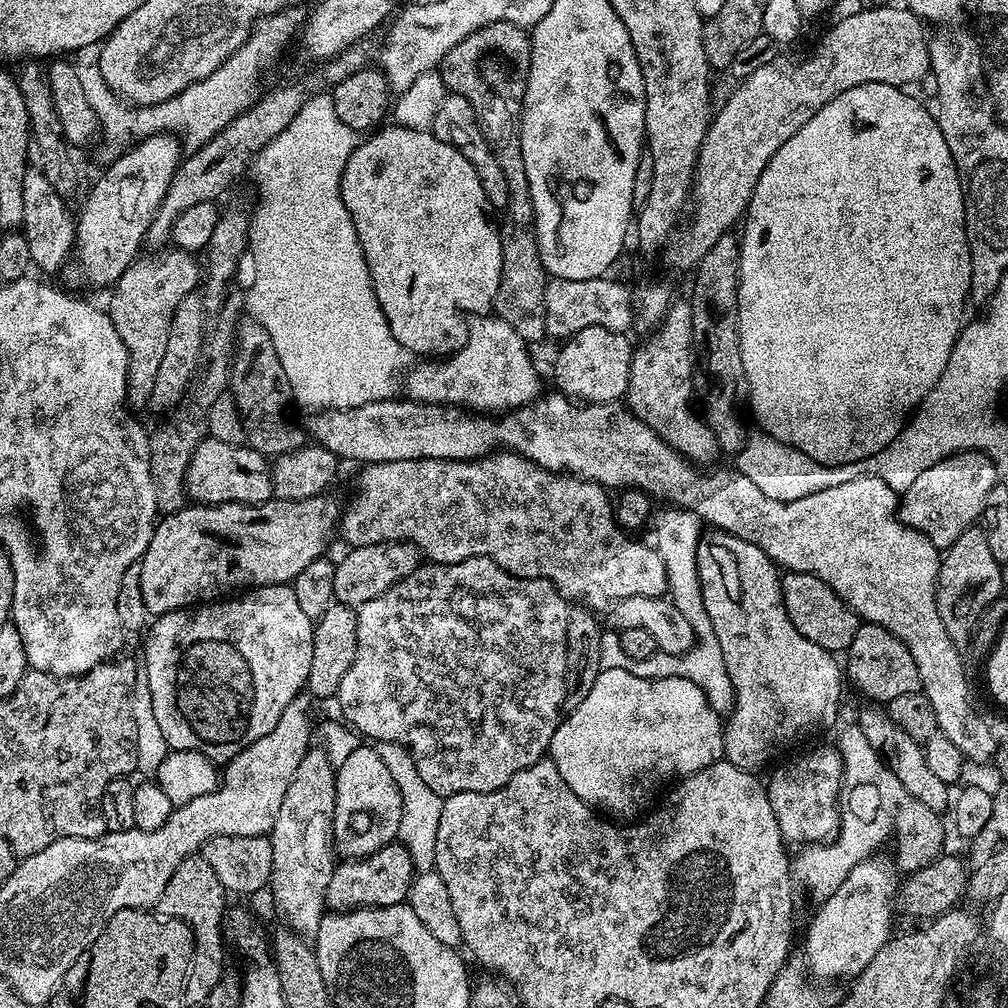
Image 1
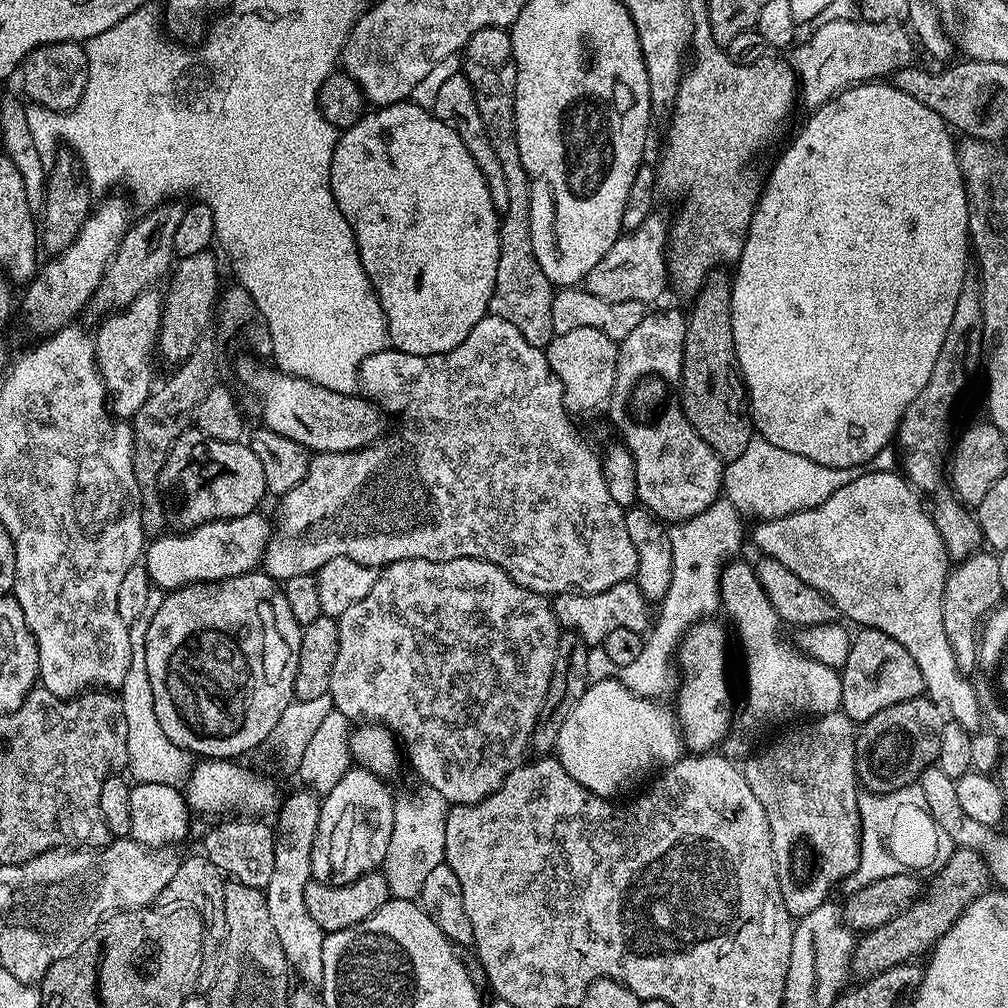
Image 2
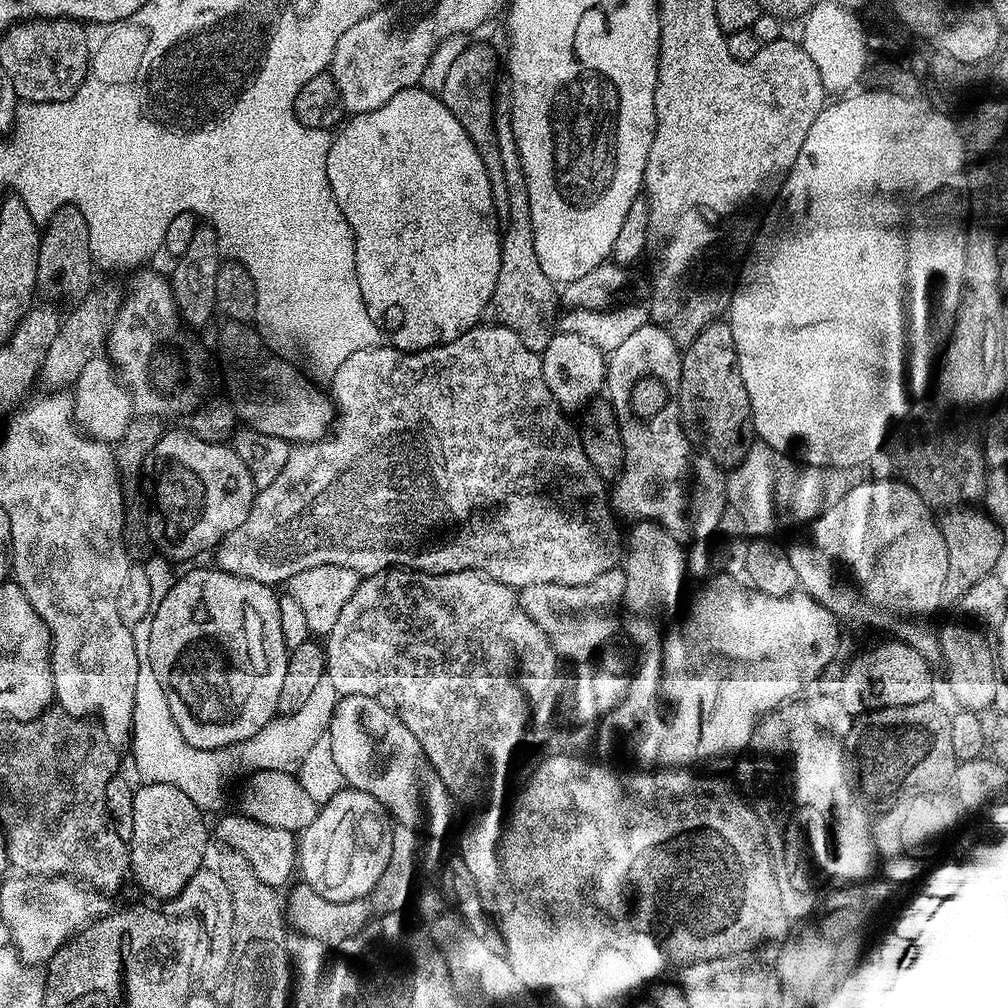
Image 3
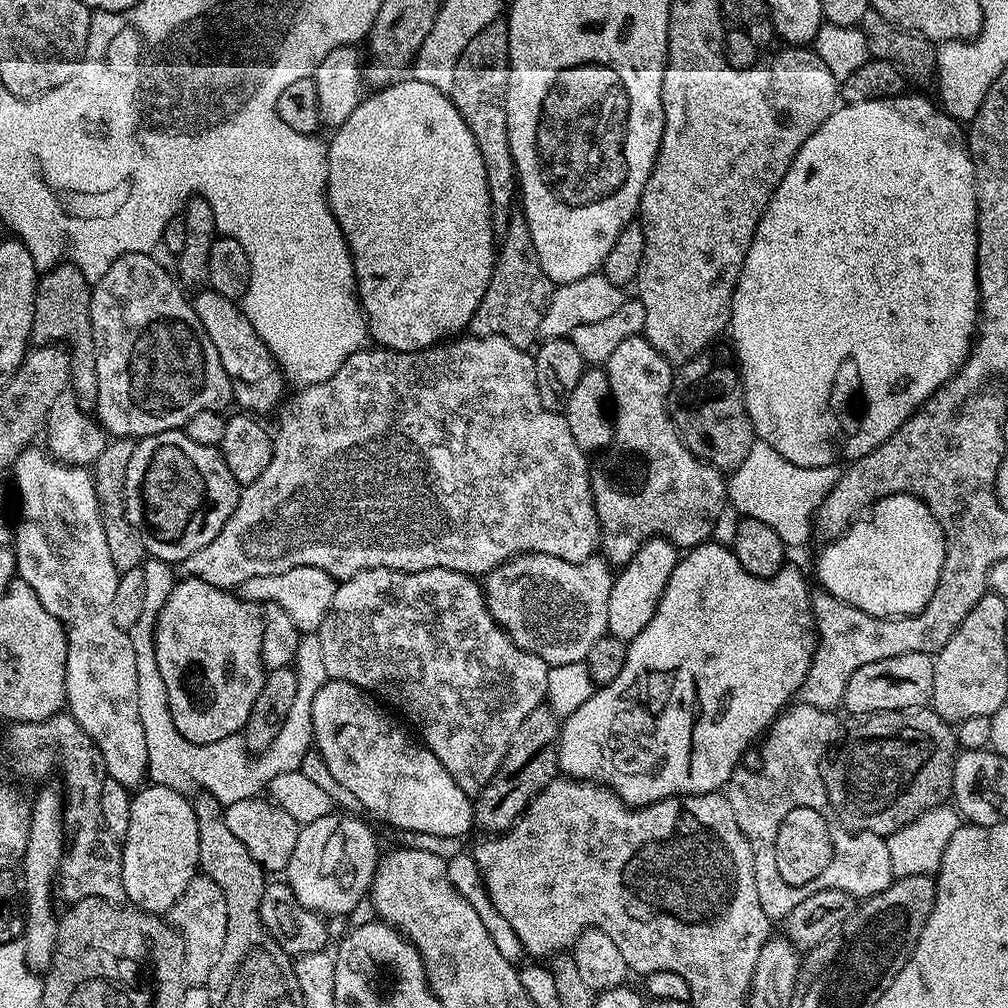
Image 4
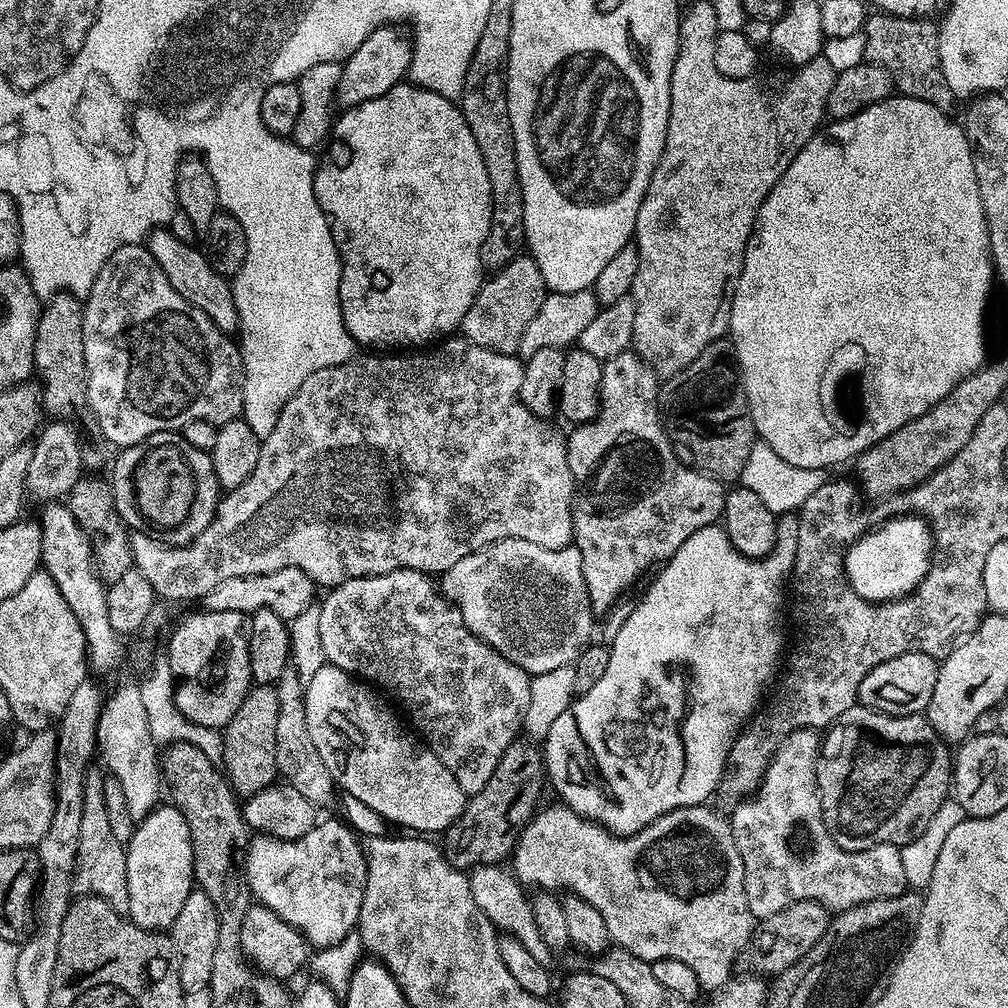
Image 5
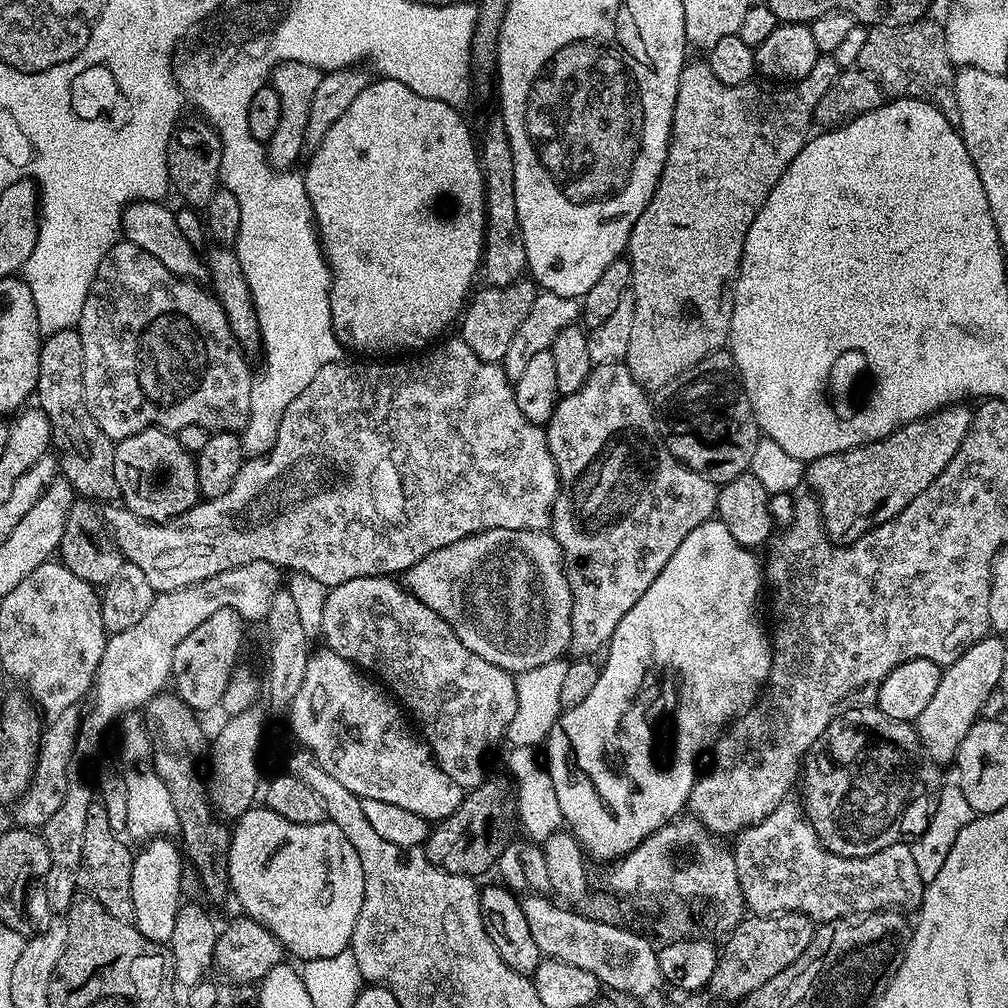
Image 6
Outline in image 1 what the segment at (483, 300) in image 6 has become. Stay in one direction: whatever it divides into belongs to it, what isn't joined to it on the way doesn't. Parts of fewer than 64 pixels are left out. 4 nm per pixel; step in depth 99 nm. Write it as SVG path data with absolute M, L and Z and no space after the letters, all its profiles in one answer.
M499 20L462 38L462 42L446 54L438 69L447 91L466 98L466 102L474 106L474 114L488 149L498 158L498 166L502 166L502 174L506 174L506 183L510 186L510 202L502 212L505 224L503 220L499 225L502 274L494 312L502 322L514 326L526 342L545 339L546 286L550 279L540 257L540 244L536 241L534 202L530 198L530 182L522 162L520 115L524 109L531 49L532 42L525 29Z

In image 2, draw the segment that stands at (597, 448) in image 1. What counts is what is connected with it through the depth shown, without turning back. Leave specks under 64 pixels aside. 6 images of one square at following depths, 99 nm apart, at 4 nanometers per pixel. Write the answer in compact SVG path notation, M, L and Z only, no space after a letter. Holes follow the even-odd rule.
M250 360L238 361L236 368L237 378L260 399L263 427L290 438L290 442L298 442L309 453L356 452L385 435L385 413L363 395L326 390L275 366L259 368ZM868 470L854 478L854 482L842 486L842 490L834 490L826 502L810 510L759 521L753 532L751 529L750 540L761 548L764 556L772 556L782 562L786 570L794 570L802 582L827 596L836 605L837 613L845 616L845 621L853 620L860 628L877 628L882 630L882 634L890 634L890 638L899 642L910 658L914 658L918 670L922 670L924 692L943 705L955 723L975 734L981 731L982 713L973 681L961 672L954 650L950 650L950 638L946 638L946 626L942 622L944 587L950 571L948 551L929 509L926 504L924 508L919 498L917 489L899 471Z

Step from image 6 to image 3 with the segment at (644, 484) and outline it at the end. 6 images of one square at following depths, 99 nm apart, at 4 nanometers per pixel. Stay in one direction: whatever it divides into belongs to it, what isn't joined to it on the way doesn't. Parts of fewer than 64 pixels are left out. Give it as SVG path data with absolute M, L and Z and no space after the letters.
M646 323L630 338L618 345L618 350L607 353L606 396L610 401L622 434L624 465L610 488L610 503L617 517L644 517L661 524L681 542L705 540L716 532L716 526L728 504L728 485L721 465L705 456L688 440L680 426L680 407L676 401L682 374L681 345L666 334L661 324Z

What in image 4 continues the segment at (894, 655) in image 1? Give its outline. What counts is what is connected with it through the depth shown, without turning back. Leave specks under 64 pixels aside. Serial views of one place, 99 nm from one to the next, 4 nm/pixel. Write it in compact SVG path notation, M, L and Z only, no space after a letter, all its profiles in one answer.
M926 652L898 654L894 658L882 658L882 662L870 662L850 678L844 695L843 711L853 712L853 717L867 716L869 712L902 712L910 708L925 707L931 701L934 686L934 659Z

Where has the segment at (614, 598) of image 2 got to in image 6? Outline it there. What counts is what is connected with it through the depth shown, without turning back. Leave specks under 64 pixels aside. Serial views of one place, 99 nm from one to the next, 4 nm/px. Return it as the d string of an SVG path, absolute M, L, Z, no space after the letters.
M491 528L473 536L467 536L450 546L442 546L442 550L434 550L434 554L426 554L426 558L414 562L414 566L410 566L403 573L402 583L409 592L414 594L414 598L418 598L418 602L430 606L430 610L434 610L434 614L438 614L438 618L442 618L451 626L454 634L458 634L462 646L466 646L466 650L474 650L474 654L478 654L478 658L486 658L486 662L494 662L494 666L498 666L502 670L519 674L561 659L565 655L563 652L569 651L572 643L572 591L568 585L568 573L564 571L560 544L547 531Z

